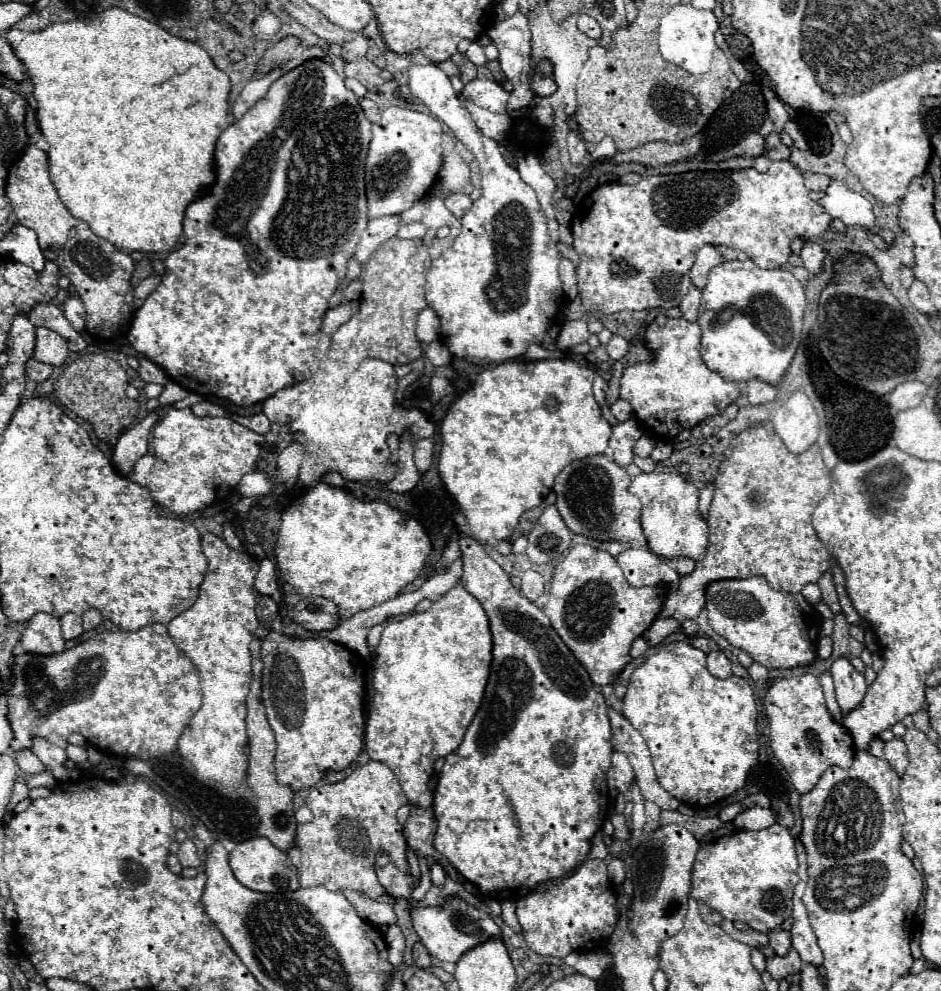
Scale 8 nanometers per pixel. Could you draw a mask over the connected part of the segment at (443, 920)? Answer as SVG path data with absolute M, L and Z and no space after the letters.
M450 897L442 907L412 909L412 925L416 933L420 935L420 941L428 949L428 953L440 961L450 961L450 963L456 963L468 949L492 937L502 935L500 927L494 923L494 919L488 913L472 907L460 897Z

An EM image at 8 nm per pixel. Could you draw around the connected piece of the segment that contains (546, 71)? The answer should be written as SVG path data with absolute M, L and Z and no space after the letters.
M540 61L538 67L534 69L532 89L534 89L534 93L538 93L542 97L552 95L556 91L556 83L552 79L552 65L548 61Z

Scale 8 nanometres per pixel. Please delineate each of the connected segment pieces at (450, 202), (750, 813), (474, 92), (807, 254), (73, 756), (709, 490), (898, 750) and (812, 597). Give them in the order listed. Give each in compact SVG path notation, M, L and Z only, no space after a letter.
M460 193L450 195L450 197L446 197L444 201L446 201L446 207L448 207L448 209L454 213L454 217L458 217L458 219L472 207L472 199L470 199L468 195L460 195Z
M752 807L752 809L746 809L742 811L736 819L734 819L734 825L738 829L750 829L750 831L760 831L760 829L766 829L774 823L774 815L770 809L764 809L764 807Z
M474 79L464 87L464 95L476 105L494 111L506 113L506 89L490 79Z
M806 241L802 253L800 253L802 261L804 261L804 267L810 271L810 273L820 273L822 271L822 261L824 261L824 249L822 245L814 243L814 241Z
M68 745L68 747L66 747L66 753L68 753L68 759L70 759L70 761L74 761L76 765L80 765L82 761L86 761L86 759L88 759L88 755L86 755L86 749L84 749L84 747Z
M708 483L708 485L700 491L700 513L702 513L702 517L706 517L706 515L708 515L712 495L714 495L714 485L712 485L712 483Z
M902 739L886 741L884 759L894 767L894 771L896 771L898 775L904 775L904 771L906 771L906 767L908 767L908 749L906 749L904 741L902 741Z
M808 583L808 585L802 589L802 595L804 595L806 601L812 603L812 605L818 605L818 603L820 603L820 589L818 589L816 583Z

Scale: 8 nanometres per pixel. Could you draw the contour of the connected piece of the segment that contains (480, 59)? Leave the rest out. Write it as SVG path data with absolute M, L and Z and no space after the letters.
M476 41L470 43L470 47L468 47L468 51L466 51L466 57L468 57L474 65L484 65L484 63L486 63L484 51L482 51L482 47L480 47Z

